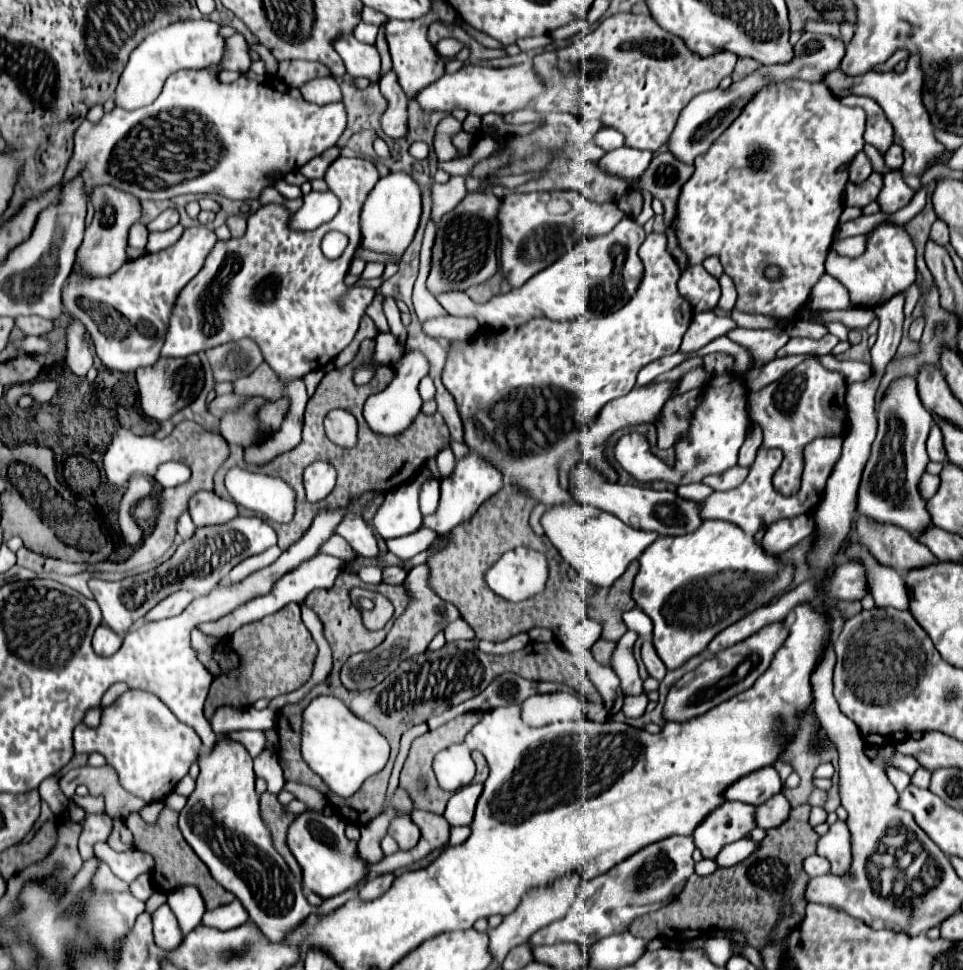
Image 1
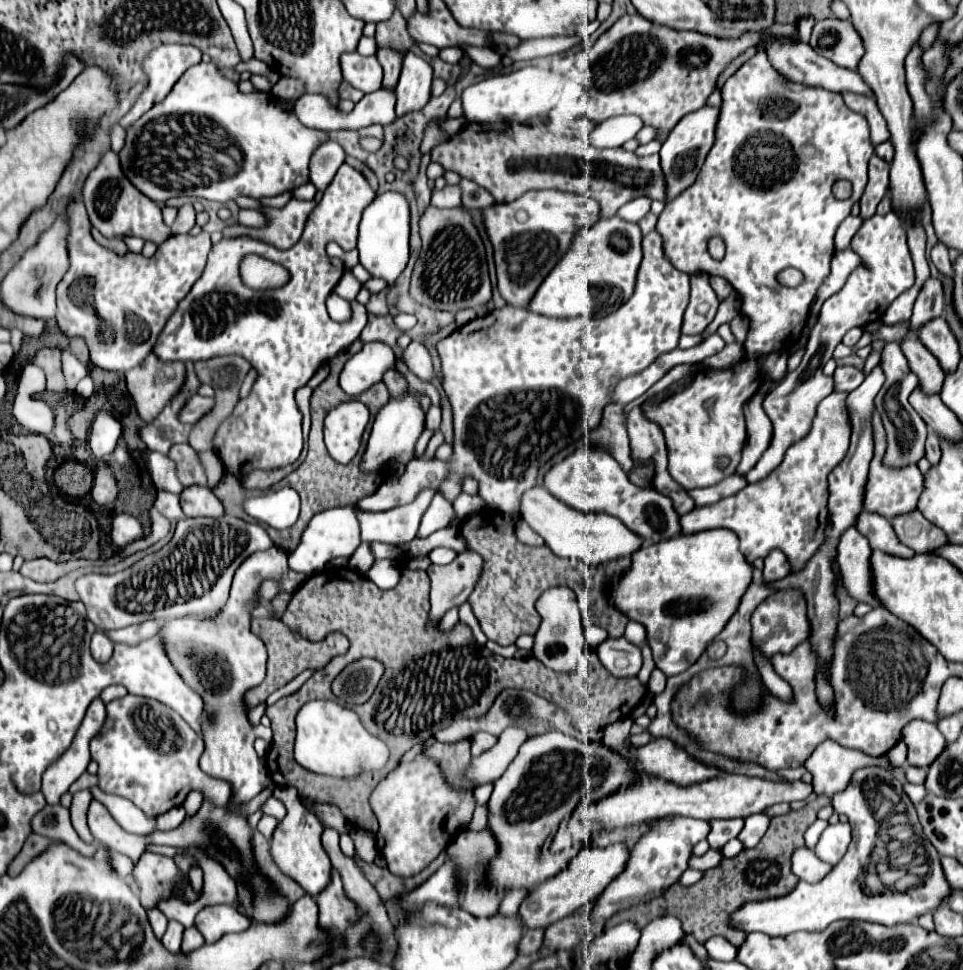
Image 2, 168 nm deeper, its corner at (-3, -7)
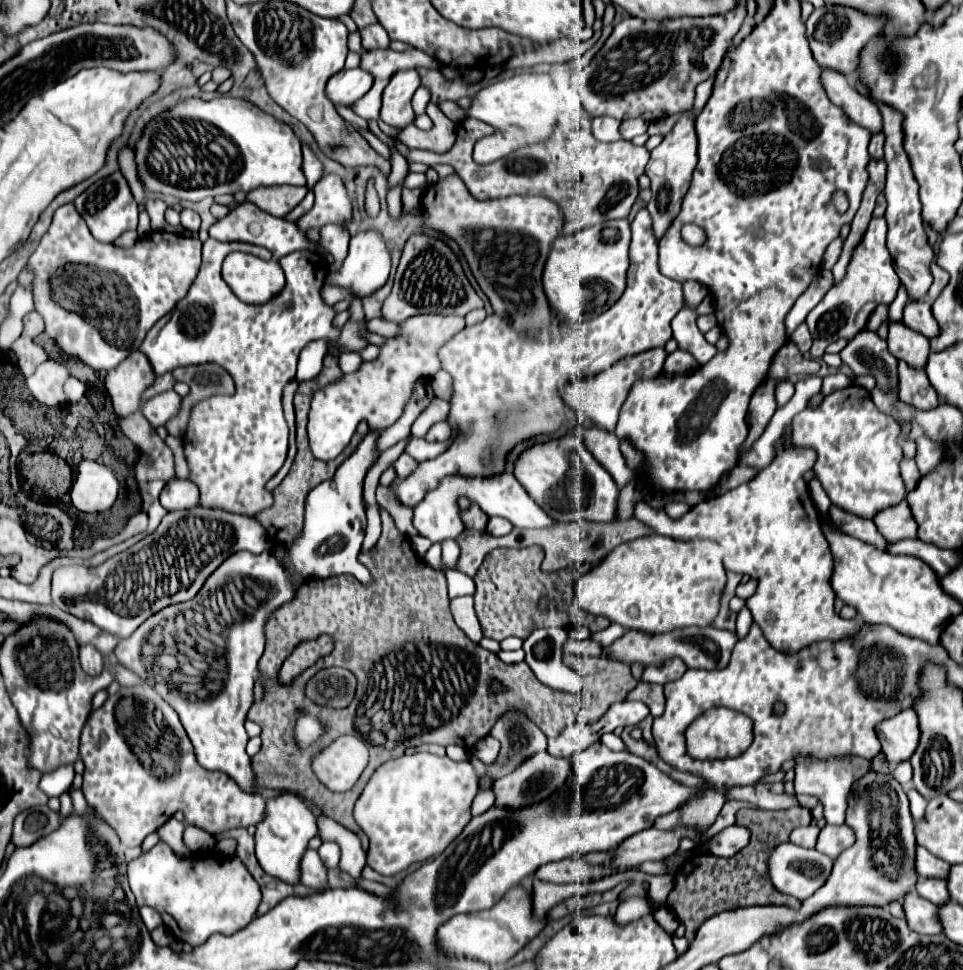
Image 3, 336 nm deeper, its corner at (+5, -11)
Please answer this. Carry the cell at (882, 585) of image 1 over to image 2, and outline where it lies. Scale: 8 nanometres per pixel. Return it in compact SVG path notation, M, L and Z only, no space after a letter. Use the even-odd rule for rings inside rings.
M855 526L847 528L837 544L837 562L843 576L843 586L855 600L879 606L875 596L871 596L869 556L871 546L867 538Z

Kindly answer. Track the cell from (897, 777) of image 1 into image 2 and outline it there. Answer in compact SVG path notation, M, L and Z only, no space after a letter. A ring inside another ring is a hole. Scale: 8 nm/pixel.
M905 782L905 792L907 792L907 796L911 798L913 804L919 804L925 798L925 794L927 794L925 786L913 786L909 782Z

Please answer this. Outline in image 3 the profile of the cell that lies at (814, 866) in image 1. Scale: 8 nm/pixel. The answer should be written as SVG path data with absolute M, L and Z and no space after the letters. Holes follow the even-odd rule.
M791 842L779 844L775 848L775 852L771 852L771 858L769 858L769 876L771 876L773 886L779 892L795 896L797 900L805 900L817 888L821 888L825 884L825 880L829 878L831 868L833 868L833 860L829 856L825 856L825 854L821 854L817 850L807 850L807 848L795 846Z

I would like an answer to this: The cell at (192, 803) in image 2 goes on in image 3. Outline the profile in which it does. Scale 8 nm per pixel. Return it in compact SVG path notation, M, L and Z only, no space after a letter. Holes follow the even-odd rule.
M169 818L169 820L157 830L157 834L161 836L161 840L163 840L165 844L169 844L179 858L189 858L189 856L191 856L189 848L187 848L187 846L183 844L183 840L181 840L185 826L187 826L185 822L179 822L179 820L175 820L175 818Z

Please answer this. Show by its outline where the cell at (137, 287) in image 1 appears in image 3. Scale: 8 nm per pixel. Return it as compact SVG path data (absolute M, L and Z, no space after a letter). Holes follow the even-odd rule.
M65 204L55 212L53 224L29 258L29 266L35 272L35 310L45 320L47 336L53 338L65 354L77 356L93 370L109 372L117 368L137 348L137 342L143 342L149 328L169 314L187 294L201 266L201 240L173 232L151 232L135 246L119 248L95 240L75 206Z

